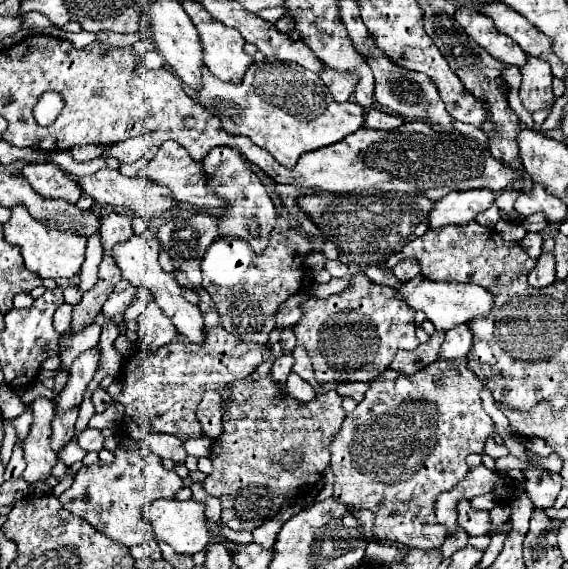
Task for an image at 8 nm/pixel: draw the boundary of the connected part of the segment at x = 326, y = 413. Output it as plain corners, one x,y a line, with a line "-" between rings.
270,375
228,383
228,405
222,405
224,433
212,445
214,471
204,479
208,495
222,501
222,523
234,531
252,531
276,517
284,501
314,487
330,463
330,441
346,417
336,389
302,403
280,389

